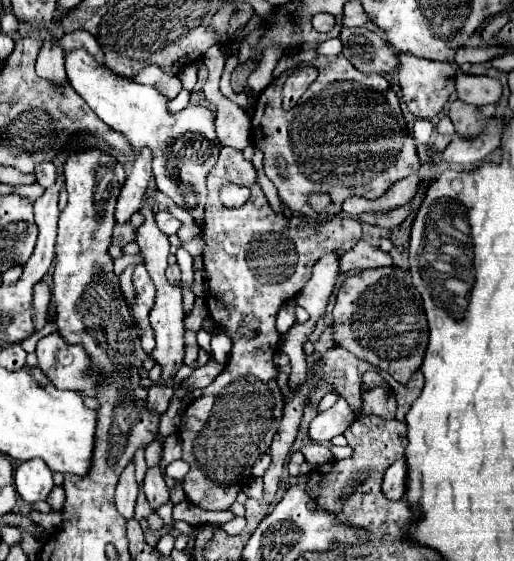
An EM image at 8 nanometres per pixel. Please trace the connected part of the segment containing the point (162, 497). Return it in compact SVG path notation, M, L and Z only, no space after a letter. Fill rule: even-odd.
M161 464L147 468L147 474L145 474L145 496L147 496L149 504L151 504L155 510L157 510L163 502L169 500L169 488L167 488L167 484L165 484Z

